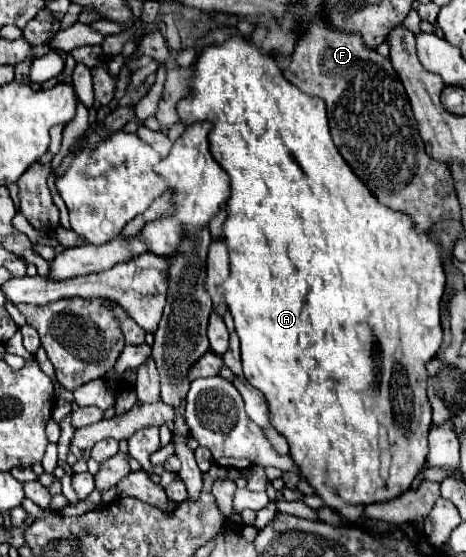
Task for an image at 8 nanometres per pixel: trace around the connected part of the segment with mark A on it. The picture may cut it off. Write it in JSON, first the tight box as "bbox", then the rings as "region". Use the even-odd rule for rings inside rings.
{"bbox":[178,35,444,521],"region":[[[236,35],[222,45],[206,47],[196,61],[192,81],[192,97],[178,103],[178,117],[184,125],[190,125],[194,121],[214,123],[210,131],[210,153],[232,181],[232,197],[228,199],[228,219],[224,225],[224,237],[230,251],[230,277],[224,283],[224,289],[226,303],[234,317],[240,340],[244,377],[252,387],[264,393],[270,409],[270,425],[286,437],[290,445],[290,457],[298,463],[298,467],[302,467],[302,477],[310,483],[322,503],[338,513],[344,521],[356,521],[364,513],[364,505],[378,501],[386,503],[410,489],[414,477],[426,463],[426,435],[432,423],[430,401],[426,397],[426,363],[442,345],[440,299],[444,293],[444,271],[438,245],[426,233],[418,235],[408,215],[392,211],[374,199],[370,189],[352,173],[352,169],[334,147],[326,119],[326,105],[322,103],[322,99],[306,95],[298,87],[288,83],[278,69],[276,59],[264,55],[258,47],[248,43],[246,37]],[[380,427],[384,427],[388,433],[388,451],[392,455],[390,485],[380,479]]]}

